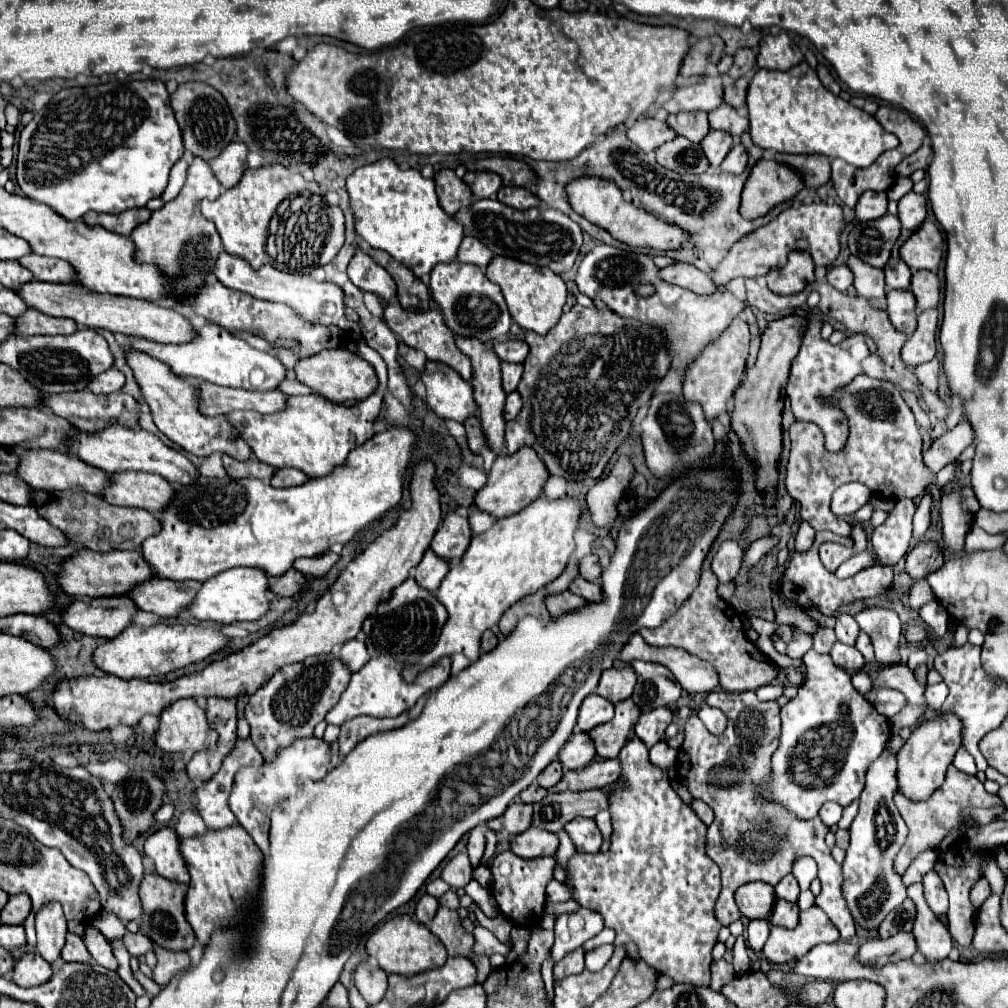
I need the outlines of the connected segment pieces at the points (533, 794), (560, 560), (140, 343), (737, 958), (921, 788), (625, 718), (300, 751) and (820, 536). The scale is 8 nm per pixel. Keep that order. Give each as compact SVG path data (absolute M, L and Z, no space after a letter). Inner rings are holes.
M531 783L531 787L527 787L525 791L521 791L521 801L523 803L535 803L539 799L543 799L543 795L547 795L547 791L539 785L539 783Z
M541 495L523 511L497 519L489 531L475 535L463 559L449 565L451 569L437 591L437 599L449 613L441 637L421 661L403 667L403 679L411 683L419 673L439 663L441 657L453 657L455 653L463 653L469 661L477 661L481 655L483 631L493 629L501 615L519 599L533 595L565 571L569 555L575 551L573 531L577 529L579 513L581 509L575 499L547 501L547 497Z
M207 323L203 329L199 329L195 341L191 343L163 345L163 343L131 337L131 345L167 363L181 377L193 377L197 381L209 381L215 385L239 387L239 389L249 389L249 391L273 391L287 377L287 367L279 361L279 357L265 351L257 351L241 337L235 337L233 333L223 331L221 327L215 327L215 323Z
M739 935L737 941L735 941L735 947L733 947L733 967L739 973L745 973L749 971L749 965L751 965L751 959L749 959L749 949L747 949L747 943L745 943L745 937Z
M939 715L933 721L921 723L911 733L911 737L903 743L903 747L897 753L897 783L899 783L897 791L901 795L917 803L931 797L931 793L939 785L943 785L945 771L951 765L955 751L961 745L959 729L961 729L961 723L959 719L955 719L955 715Z
M625 699L615 705L615 717L595 729L589 735L595 741L597 755L603 759L615 759L621 747L635 737L635 725L641 717L639 707L635 707L633 699Z
M311 737L311 739L297 739L287 751L279 751L275 761L265 763L261 769L245 767L235 775L235 785L229 797L229 807L235 813L239 825L253 837L255 845L263 851L263 855L269 855L269 821L271 811L279 809L281 803L295 797L303 779L319 781L323 775L329 773L329 761L331 761L331 749L323 739Z
M819 531L815 535L815 543L807 553L793 553L789 559L789 565L781 577L781 593L785 599L791 599L793 603L797 603L799 607L815 607L817 611L821 611L823 615L833 615L837 611L837 607L841 603L851 603L851 601L861 601L867 597L875 597L885 593L891 587L893 581L893 567L889 569L863 569L857 575L853 575L851 579L837 579L833 573L825 573L825 567L819 559L819 545L821 543L841 543L841 545L849 545L847 537L839 537L833 531Z

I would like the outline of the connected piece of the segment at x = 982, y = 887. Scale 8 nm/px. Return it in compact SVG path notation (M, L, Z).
M979 879L975 883L975 887L971 889L971 903L975 909L979 909L983 905L983 901L991 895L991 889L989 889L989 883L985 879Z

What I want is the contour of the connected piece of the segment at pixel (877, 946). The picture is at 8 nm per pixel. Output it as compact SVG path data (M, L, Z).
M897 933L889 939L871 939L859 945L855 959L867 967L883 967L887 963L897 963L909 959L917 951L911 933Z

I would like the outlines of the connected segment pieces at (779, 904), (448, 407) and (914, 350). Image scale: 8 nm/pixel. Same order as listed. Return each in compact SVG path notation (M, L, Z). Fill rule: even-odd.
M777 899L775 907L773 907L773 915L771 915L771 923L773 925L781 925L787 929L793 929L799 923L799 907L795 903Z
M427 361L421 381L427 387L425 401L441 419L465 423L477 413L479 407L473 399L473 385L445 363Z
M937 309L923 311L917 315L917 329L901 349L901 359L909 367L931 361L937 355Z

